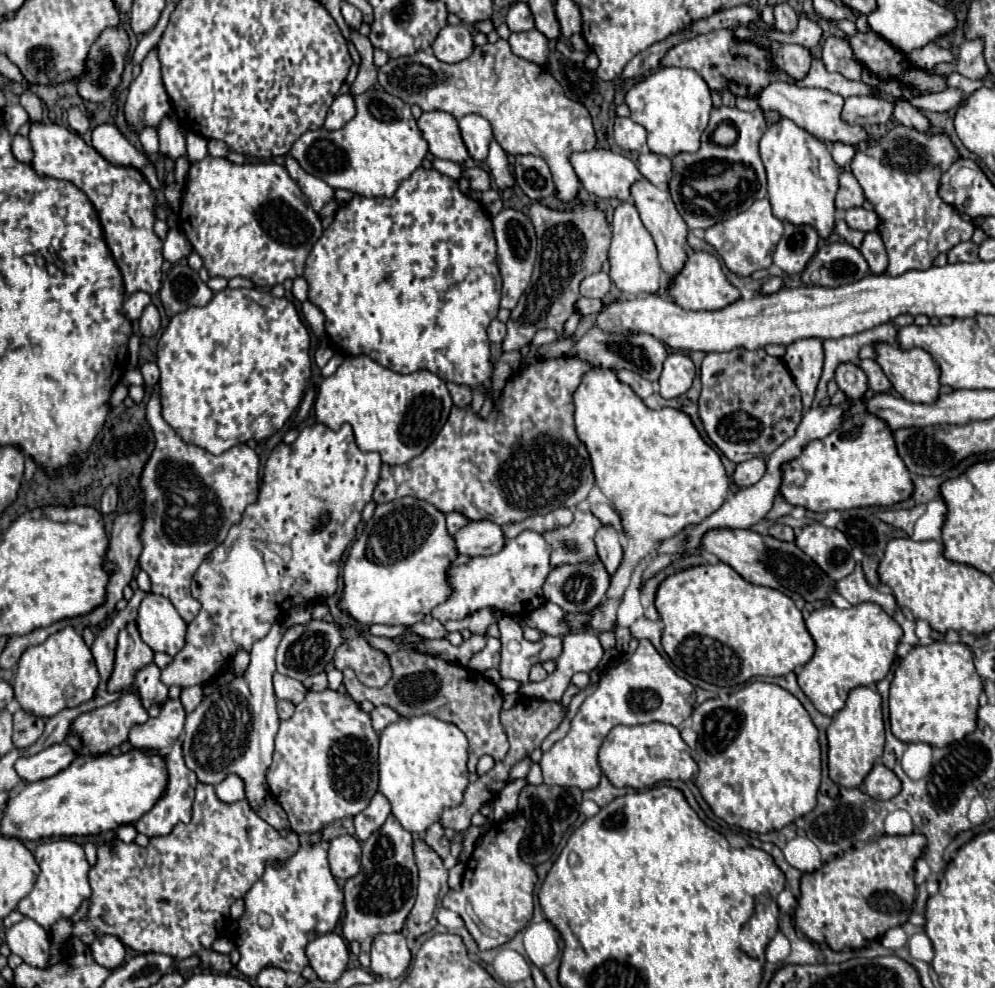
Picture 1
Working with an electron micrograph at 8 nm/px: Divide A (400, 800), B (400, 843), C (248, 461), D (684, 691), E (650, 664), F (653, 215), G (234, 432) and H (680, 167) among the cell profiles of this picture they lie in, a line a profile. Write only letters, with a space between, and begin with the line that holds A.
A
B
C
D E
F
G
H

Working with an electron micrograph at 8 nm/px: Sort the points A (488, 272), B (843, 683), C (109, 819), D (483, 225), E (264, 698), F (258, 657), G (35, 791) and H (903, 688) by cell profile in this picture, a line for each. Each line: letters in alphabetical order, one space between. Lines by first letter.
A D
B
C G
E F
H

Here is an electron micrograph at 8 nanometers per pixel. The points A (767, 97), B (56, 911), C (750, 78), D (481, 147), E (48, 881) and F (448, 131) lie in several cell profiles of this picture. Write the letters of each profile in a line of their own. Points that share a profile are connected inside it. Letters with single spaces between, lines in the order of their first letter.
A
B E
C
D
F

